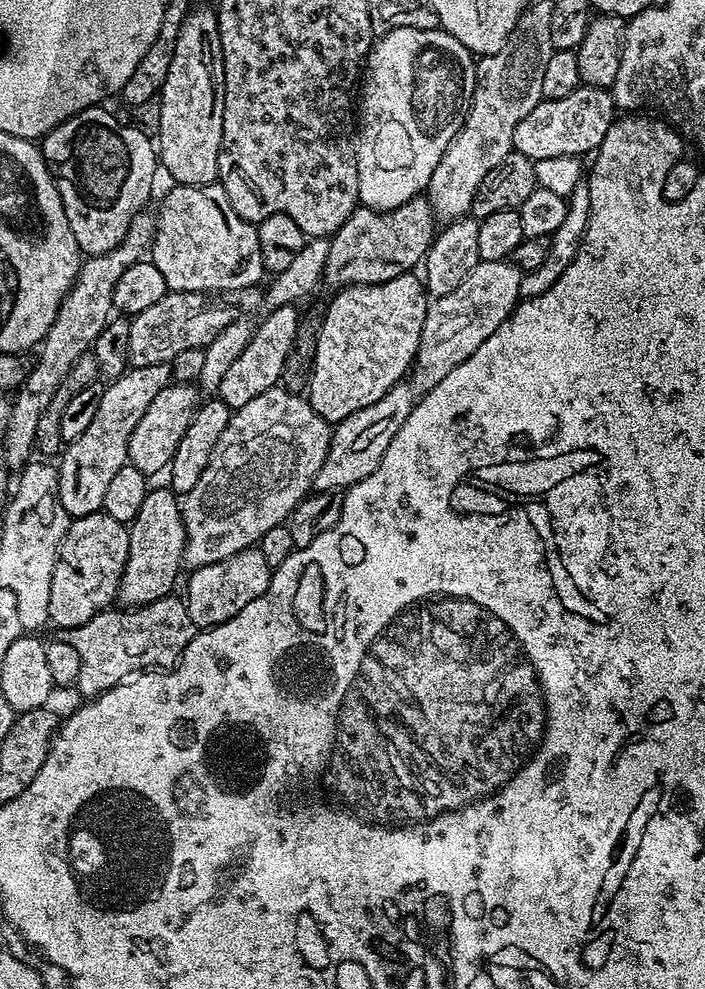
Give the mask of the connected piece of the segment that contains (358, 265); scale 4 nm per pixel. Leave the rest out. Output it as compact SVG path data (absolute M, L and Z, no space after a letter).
M363 206L357 207L356 211L351 212L351 214L346 218L346 222L343 226L338 229L337 232L333 233L333 235L329 239L329 253L326 255L326 264L324 268L323 274L323 283L326 285L329 284L332 287L332 290L339 290L342 288L350 288L354 284L381 284L382 282L390 282L390 278L398 278L399 276L403 276L405 274L411 273L413 271L412 268L421 263L423 261L424 256L428 253L428 247L432 245L432 237L434 235L433 229L428 229L428 224L424 220L415 220L414 217L408 216L403 220L400 217L401 213L399 211L394 212L375 212L372 208L366 208Z

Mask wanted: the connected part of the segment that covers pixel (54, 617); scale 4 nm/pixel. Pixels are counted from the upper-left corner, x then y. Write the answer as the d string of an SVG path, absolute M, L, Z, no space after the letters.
M102 510L75 517L69 523L68 532L60 541L54 578L50 578L48 619L53 625L57 624L57 629L82 626L82 622L90 622L90 618L105 611L117 599L130 550L128 530L129 525L110 518L110 514Z

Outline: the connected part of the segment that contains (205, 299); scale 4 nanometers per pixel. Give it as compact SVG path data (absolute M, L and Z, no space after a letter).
M169 292L167 296L154 302L150 310L142 310L130 320L130 346L128 347L128 362L131 367L158 366L159 364L171 364L172 359L182 350L205 349L214 338L221 334L234 319L234 312L228 304L223 304L223 299L203 292Z

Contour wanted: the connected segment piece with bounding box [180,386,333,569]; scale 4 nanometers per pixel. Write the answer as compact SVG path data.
M282 386L266 390L262 394L258 394L258 398L254 398L251 402L246 402L246 406L235 409L230 422L226 426L226 430L222 430L222 438L218 438L218 446L214 446L214 454L210 454L210 462L206 466L206 470L202 470L202 478L198 478L197 484L194 485L194 490L183 493L180 506L180 513L184 519L183 563L189 569L194 569L213 564L214 562L222 562L222 558L230 558L230 554L238 554L242 550L259 545L262 534L266 534L266 530L274 530L274 526L285 523L296 509L298 501L304 499L309 492L313 491L312 483L314 478L318 474L318 470L322 470L322 466L326 462L326 454L330 450L332 430L333 425L329 424L327 420L323 420L311 408L303 395L287 392Z

